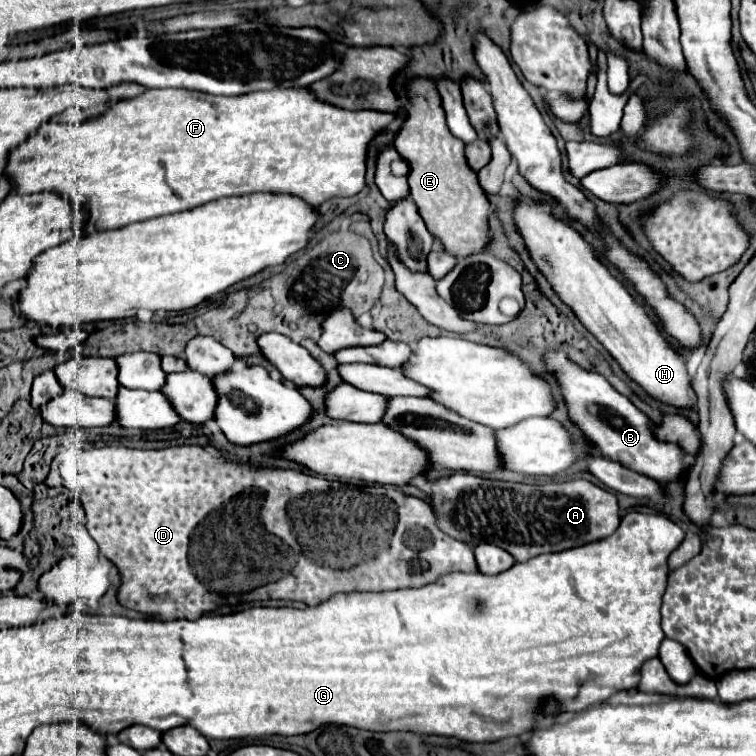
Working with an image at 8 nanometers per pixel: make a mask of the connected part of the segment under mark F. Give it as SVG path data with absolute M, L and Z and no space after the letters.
M163 88L163 90L145 90L141 96L121 100L115 104L107 114L87 120L81 126L69 126L69 124L55 124L47 122L41 124L25 142L21 142L17 148L11 150L7 166L3 174L11 174L15 178L15 194L37 194L37 192L55 192L59 196L67 196L71 202L75 214L79 214L79 208L85 212L87 218L87 232L95 230L111 230L111 228L123 228L133 222L141 222L147 218L157 218L165 214L175 214L183 210L197 208L199 204L225 198L225 196L243 196L253 192L275 192L275 194L291 194L297 198L307 200L313 208L321 206L333 196L355 196L365 186L365 156L367 156L367 144L369 140L383 130L395 116L377 112L377 110L343 110L337 106L329 106L325 102L319 102L309 90L269 90L269 92L249 92L243 96L213 96L205 92L185 90L185 88Z

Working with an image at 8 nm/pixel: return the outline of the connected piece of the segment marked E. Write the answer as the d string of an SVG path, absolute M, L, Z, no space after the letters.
M417 78L417 80L407 82L405 90L407 90L407 102L409 102L407 118L401 124L393 146L409 164L409 196L419 206L419 214L423 216L429 232L443 242L447 252L457 254L457 256L469 256L469 254L487 250L489 200L477 182L477 174L465 162L465 154L463 154L465 144L459 138L455 138L449 126L445 124L445 112L441 108L441 96L437 92L435 82L431 82L431 78Z

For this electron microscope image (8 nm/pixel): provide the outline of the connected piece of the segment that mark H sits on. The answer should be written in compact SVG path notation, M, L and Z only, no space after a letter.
M521 200L513 210L513 222L531 260L561 302L575 312L581 324L617 360L621 370L651 398L675 408L695 408L695 398L691 396L693 384L685 360L667 342L661 322L651 318L647 306L609 272L609 268L595 256L593 246L569 222L557 220L549 202Z

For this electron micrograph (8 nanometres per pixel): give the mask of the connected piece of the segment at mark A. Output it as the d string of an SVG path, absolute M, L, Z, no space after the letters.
M455 472L447 478L427 480L427 486L431 488L431 508L445 534L459 538L473 548L481 540L491 542L507 550L517 562L527 562L537 554L561 552L597 542L613 534L619 526L617 496L589 480L533 486Z

